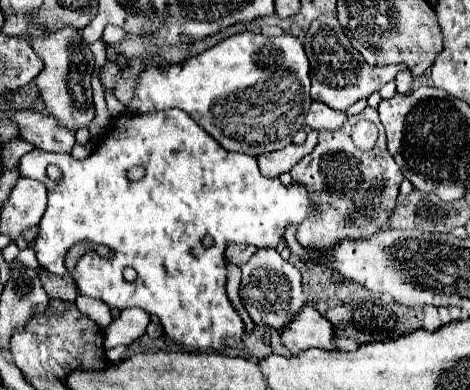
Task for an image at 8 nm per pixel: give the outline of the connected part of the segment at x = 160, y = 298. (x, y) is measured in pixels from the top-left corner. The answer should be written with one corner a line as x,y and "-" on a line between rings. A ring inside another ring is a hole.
169,109
169,111
153,111
153,113
147,113
147,115
133,115
133,113
123,113
119,119
111,119
109,121
109,127
105,131
105,139
95,147
95,151
87,157
87,159
75,159
71,157
71,153
45,153
45,151
39,151
39,149
33,149
31,153
23,155
21,157
21,163
19,163
19,171
21,175
31,175
31,177
37,177
39,181
43,181
47,185
47,191
49,191
49,205
47,205
47,211
45,215
41,217
41,223
39,223
39,235
37,239
33,241
33,249
37,253
37,261
43,269
47,269
49,273
53,275
59,275
59,277
73,277
75,279
75,285
79,289
81,295
87,295
87,297
95,297
95,299
101,299
103,303
107,303
111,309
127,309
127,307
139,307
143,311
147,311
149,315
157,315
159,321
161,321
161,327
163,331
175,341
175,343
181,343
185,347
191,347
191,349
225,349
225,339
227,337
233,337
233,339
241,339
243,333
245,333
245,325
241,321
241,317
237,315
237,311
231,307
229,299
227,299
227,293
225,293
225,247
227,243
257,243
259,247
277,247
279,241
283,239
283,231
285,227
289,225
299,225
303,219
307,219
311,213
313,213
313,205
309,201
309,195
305,191
303,185
283,185
277,177
275,179
267,179
259,173
259,167
257,167
257,159
255,157
249,157
245,153
231,153
231,151
225,151
217,141
213,141
185,111
181,109
-
47,165
57,165
61,169
61,179
59,181
51,181
47,179
-
135,165
141,165
145,167
145,177
141,181
129,181
127,179
127,171
-
205,235
213,235
215,243
213,247
203,247
201,239
-
81,239
91,239
93,243
97,245
105,245
113,251
113,257
105,259
101,255
97,255
97,251
87,251
79,263
75,265
73,271
67,271
65,269
65,255
67,251
-
125,267
133,267
137,271
137,279
133,283
127,283
123,279
123,269

